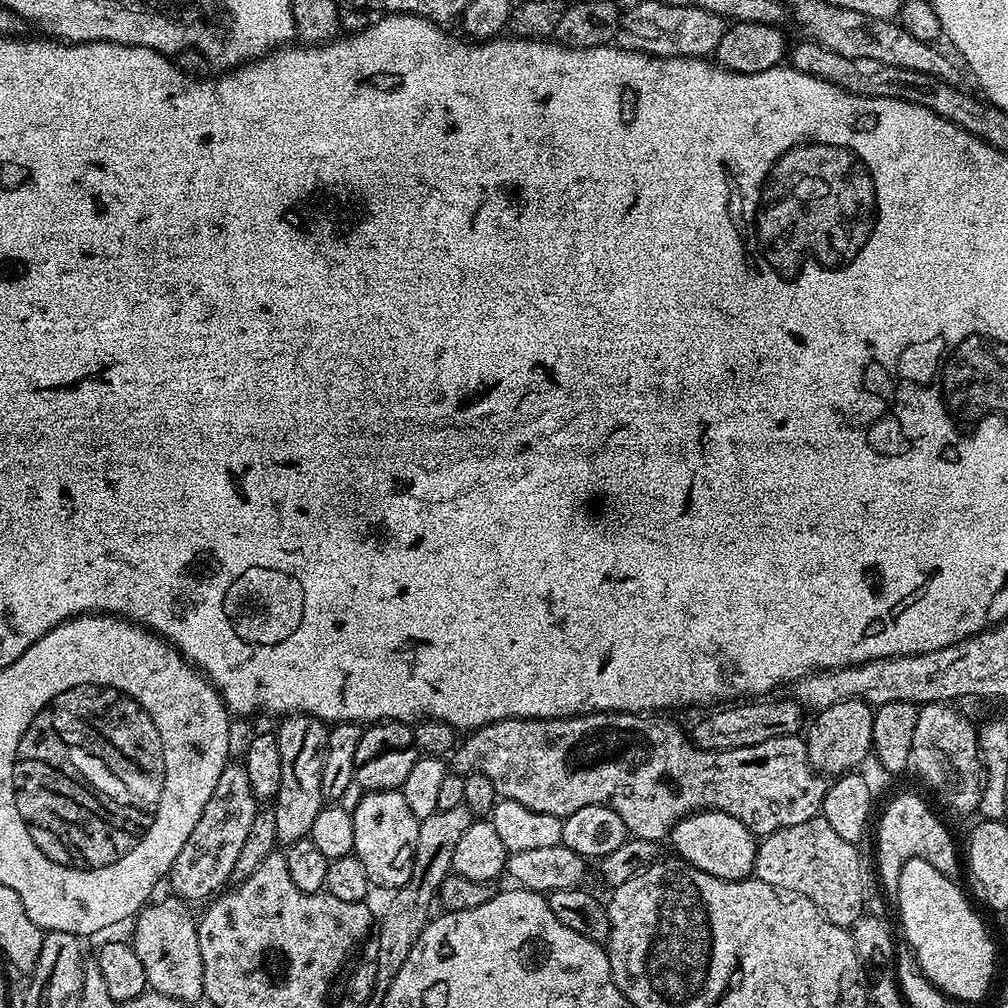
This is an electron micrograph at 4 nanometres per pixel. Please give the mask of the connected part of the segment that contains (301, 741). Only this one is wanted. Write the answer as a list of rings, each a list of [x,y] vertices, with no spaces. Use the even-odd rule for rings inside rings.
[[[285,716],[275,729],[278,751],[281,755],[281,785],[274,797],[274,827],[278,829],[276,839],[287,846],[308,839],[310,826],[318,818],[326,801],[322,798],[322,766],[328,753],[328,728],[324,721],[313,716]]]

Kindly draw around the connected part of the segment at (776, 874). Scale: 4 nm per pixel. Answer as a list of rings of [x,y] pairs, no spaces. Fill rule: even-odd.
[[[818,815],[813,820],[798,822],[798,826],[786,826],[771,832],[769,836],[759,841],[756,849],[755,879],[766,882],[770,886],[779,888],[782,892],[802,894],[818,906],[818,910],[830,922],[839,928],[851,929],[853,924],[860,921],[865,915],[864,903],[868,900],[868,872],[864,869],[864,860],[860,857],[861,849],[857,845],[846,842],[846,838],[835,832],[826,822],[823,815]]]

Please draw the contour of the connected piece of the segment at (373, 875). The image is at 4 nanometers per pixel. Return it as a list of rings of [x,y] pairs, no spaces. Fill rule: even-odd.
[[[364,792],[356,808],[351,809],[354,822],[354,846],[352,851],[362,862],[366,878],[373,889],[395,890],[410,882],[414,870],[414,850],[418,846],[420,821],[410,814],[406,798],[399,792]]]

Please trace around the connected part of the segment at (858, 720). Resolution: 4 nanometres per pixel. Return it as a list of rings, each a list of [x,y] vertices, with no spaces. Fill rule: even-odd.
[[[843,700],[826,710],[815,713],[816,721],[809,723],[806,728],[806,743],[808,757],[812,767],[820,774],[847,774],[859,769],[864,759],[869,759],[872,752],[872,721],[873,705],[865,700]]]

